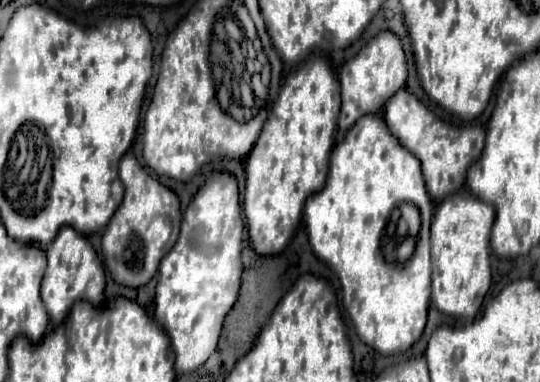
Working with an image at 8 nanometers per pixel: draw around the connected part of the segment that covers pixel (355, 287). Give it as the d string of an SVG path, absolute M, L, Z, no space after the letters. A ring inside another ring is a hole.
M363 117L341 143L333 147L329 173L323 189L313 193L305 203L305 227L309 233L309 243L317 259L327 263L337 275L343 289L343 307L347 309L357 337L379 351L381 355L395 355L407 351L411 345L419 341L427 323L427 309L431 299L431 243L429 243L429 227L433 219L433 201L427 197L427 189L423 185L423 173L419 169L419 161L391 137L387 123L383 117ZM399 203L413 203L421 215L421 231L417 239L417 247L413 259L405 265L393 265L383 259L381 239L385 235L385 227L389 221L389 213Z

